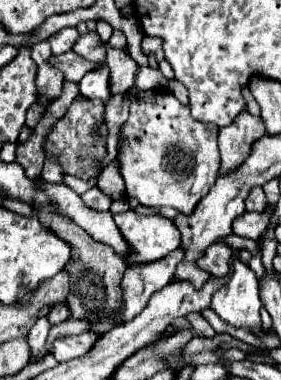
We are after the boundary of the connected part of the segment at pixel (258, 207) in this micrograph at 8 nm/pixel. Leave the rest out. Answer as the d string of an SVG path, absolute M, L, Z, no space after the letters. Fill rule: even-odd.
M261 187L251 189L251 193L245 199L245 207L247 207L247 211L257 211L257 213L261 213L265 209L265 193Z

